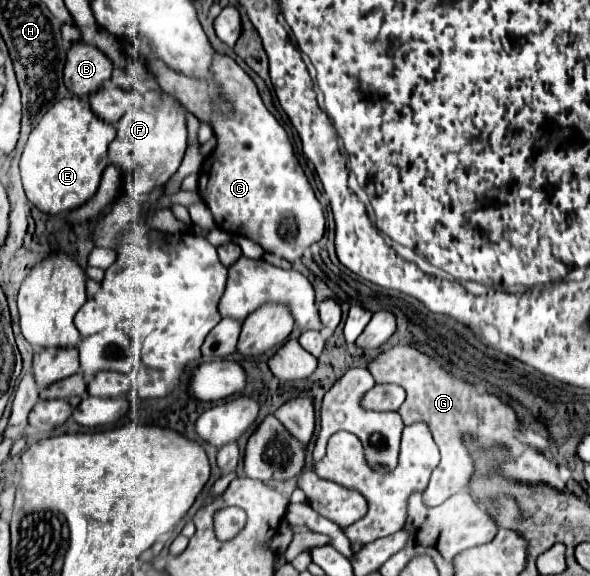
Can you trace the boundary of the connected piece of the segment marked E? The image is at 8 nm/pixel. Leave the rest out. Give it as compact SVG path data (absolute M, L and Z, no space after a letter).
M88 98L58 100L30 132L20 158L20 176L28 200L42 212L58 214L88 202L100 184L108 164L106 152L116 136L114 124L98 118Z

